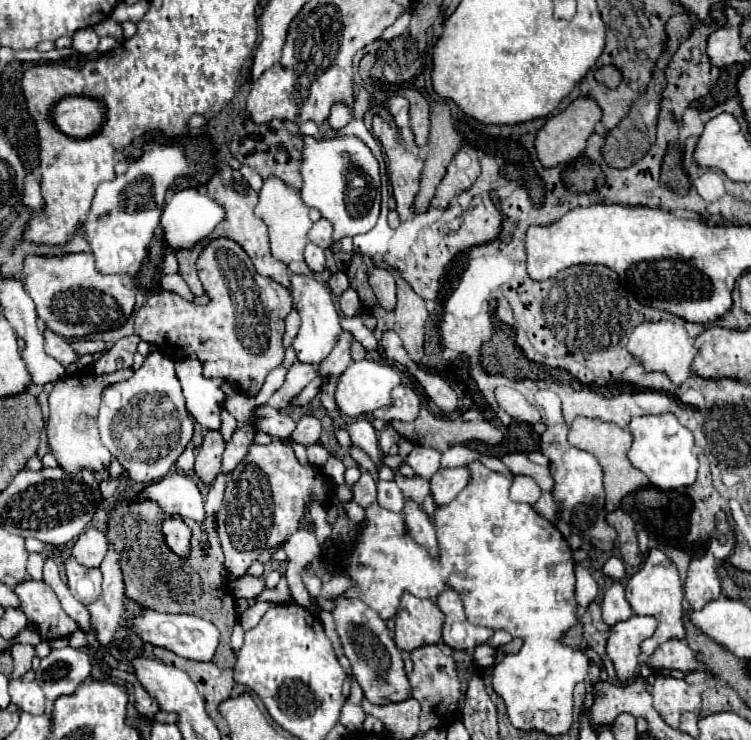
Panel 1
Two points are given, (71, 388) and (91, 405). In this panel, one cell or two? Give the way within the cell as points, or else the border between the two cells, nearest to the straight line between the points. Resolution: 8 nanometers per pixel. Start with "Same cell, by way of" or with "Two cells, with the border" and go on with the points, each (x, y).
Same cell, by way of (79, 400)

